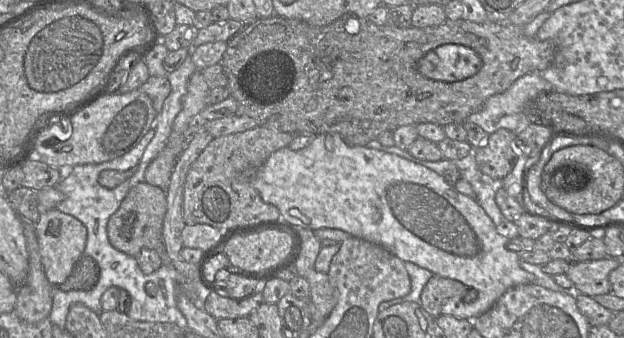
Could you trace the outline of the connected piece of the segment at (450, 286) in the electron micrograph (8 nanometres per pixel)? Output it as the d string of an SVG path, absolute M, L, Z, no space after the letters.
M433 275L421 292L420 305L431 316L437 318L442 315L441 308L444 300L453 296L465 296L467 292L470 297L474 295L474 290L459 281Z

